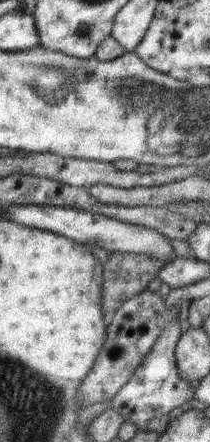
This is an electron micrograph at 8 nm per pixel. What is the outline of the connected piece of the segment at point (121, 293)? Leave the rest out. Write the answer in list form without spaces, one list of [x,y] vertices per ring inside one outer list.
[[[121,250],[110,251],[108,259],[102,263],[100,310],[103,315],[108,317],[114,313],[126,299],[140,294],[147,289],[146,287],[149,281],[158,277],[158,273],[164,264],[163,260],[158,260],[145,254],[134,254],[122,252]]]

